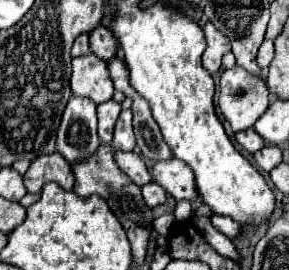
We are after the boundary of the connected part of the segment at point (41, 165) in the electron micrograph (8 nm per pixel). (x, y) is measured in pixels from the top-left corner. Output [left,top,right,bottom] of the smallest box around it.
[23,151,75,193]

